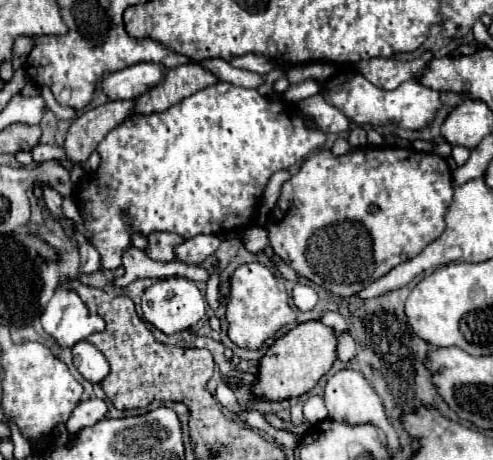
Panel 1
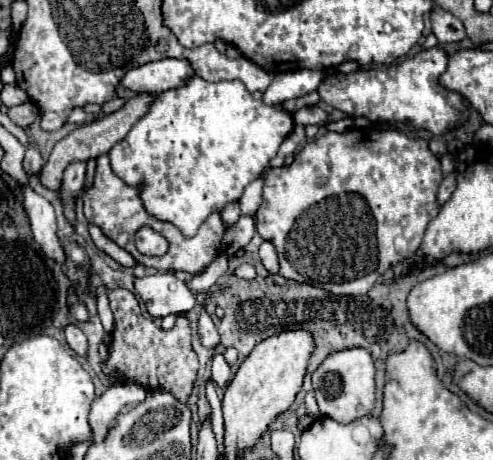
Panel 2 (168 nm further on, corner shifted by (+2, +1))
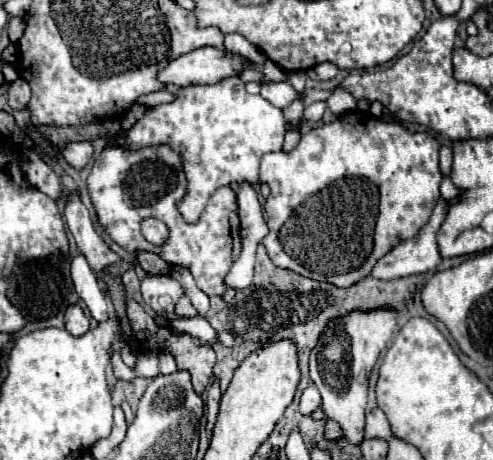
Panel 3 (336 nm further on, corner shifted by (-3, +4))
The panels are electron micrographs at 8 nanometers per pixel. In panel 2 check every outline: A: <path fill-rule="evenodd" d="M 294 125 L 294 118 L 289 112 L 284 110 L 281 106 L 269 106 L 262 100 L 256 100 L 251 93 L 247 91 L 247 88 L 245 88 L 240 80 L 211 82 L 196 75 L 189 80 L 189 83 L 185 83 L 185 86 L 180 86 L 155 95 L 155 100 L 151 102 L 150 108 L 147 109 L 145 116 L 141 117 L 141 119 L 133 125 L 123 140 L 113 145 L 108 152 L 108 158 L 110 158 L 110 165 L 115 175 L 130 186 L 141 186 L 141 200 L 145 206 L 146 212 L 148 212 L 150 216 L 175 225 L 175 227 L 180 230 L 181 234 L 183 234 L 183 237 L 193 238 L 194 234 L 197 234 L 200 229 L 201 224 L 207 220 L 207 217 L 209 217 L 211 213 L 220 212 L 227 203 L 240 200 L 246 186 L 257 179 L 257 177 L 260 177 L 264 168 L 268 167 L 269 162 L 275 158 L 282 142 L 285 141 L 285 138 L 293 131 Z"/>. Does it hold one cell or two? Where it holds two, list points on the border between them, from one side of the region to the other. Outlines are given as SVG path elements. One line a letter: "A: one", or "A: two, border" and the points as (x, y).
A: one

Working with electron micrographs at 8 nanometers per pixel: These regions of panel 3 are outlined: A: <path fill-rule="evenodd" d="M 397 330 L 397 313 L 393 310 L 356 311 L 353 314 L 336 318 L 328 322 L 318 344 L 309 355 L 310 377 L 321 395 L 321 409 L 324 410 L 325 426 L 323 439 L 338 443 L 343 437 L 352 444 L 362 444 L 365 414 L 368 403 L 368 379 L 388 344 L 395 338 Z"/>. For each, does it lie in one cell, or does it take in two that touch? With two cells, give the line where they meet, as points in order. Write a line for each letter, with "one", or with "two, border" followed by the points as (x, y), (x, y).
A: two, border (326, 418), (335, 420), (341, 426), (345, 436)

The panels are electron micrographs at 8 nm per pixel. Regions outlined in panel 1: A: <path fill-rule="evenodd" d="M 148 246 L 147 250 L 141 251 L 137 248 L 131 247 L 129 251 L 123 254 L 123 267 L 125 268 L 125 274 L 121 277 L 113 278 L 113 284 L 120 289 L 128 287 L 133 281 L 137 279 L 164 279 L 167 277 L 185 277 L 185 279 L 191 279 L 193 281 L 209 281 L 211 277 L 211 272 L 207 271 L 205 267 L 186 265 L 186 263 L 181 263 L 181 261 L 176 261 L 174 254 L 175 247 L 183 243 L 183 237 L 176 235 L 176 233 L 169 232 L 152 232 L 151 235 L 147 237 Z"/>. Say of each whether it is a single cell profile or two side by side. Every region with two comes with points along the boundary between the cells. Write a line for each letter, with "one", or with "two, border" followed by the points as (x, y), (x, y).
A: two, border (143, 252), (154, 260), (175, 260)

